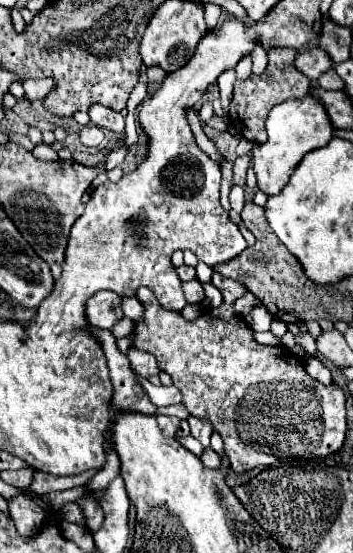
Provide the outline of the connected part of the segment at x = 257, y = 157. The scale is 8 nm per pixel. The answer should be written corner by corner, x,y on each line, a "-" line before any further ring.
309,91
301,99
287,99
279,105
275,105
269,111
267,117
269,125
267,135
269,141
263,145
253,145
253,161
255,161
255,173
257,173
257,185
267,195
281,193
281,187
289,183
289,175
301,163
301,159
319,147
325,147
333,139
333,125
329,125
329,113
325,107
321,107
321,101
315,99
315,95

